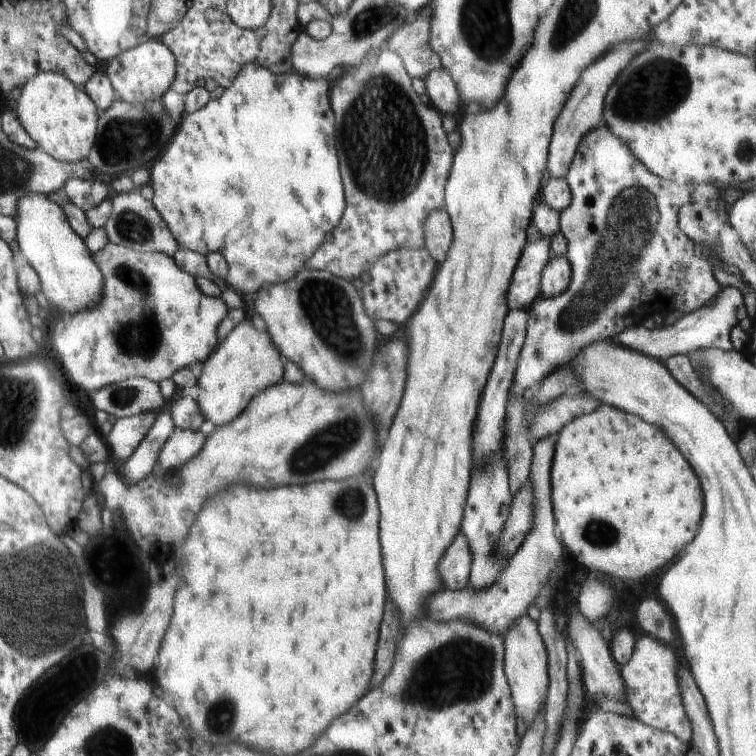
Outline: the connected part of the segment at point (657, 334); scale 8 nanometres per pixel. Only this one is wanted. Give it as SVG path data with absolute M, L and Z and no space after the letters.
M722 287L718 294L703 307L680 317L673 325L664 326L659 323L636 325L623 330L614 338L632 350L650 355L661 362L674 355L692 356L698 349L715 348L723 351L732 350L730 331L747 315L744 297L735 287Z

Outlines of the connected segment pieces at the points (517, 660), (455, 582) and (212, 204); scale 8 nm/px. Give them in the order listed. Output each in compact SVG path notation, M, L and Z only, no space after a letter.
M522 615L513 622L509 631L505 632L503 641L506 643L504 670L510 681L511 694L514 698L516 715L522 717L527 725L544 708L547 690L550 688L550 671L547 669L547 647L536 624L530 617Z
M459 532L452 541L450 548L443 554L444 562L440 564L440 578L448 590L466 589L469 586L468 577L473 561L471 548L464 534Z
M244 63L241 70L242 72L236 76L232 85L223 92L220 98L210 99L204 108L182 116L180 128L172 144L168 146L168 152L150 168L150 184L155 190L154 202L160 211L160 216L166 221L167 227L179 246L203 255L218 252L224 254L224 260L229 266L228 285L237 293L243 291L246 294L254 294L264 286L290 281L292 276L304 270L306 260L326 242L326 234L336 228L346 206L344 206L342 180L338 172L339 158L333 141L335 114L332 112L330 90L326 79L313 79L295 71L276 74L256 63Z

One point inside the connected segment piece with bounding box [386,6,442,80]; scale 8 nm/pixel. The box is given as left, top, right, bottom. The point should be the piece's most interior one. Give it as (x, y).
(410, 41)

